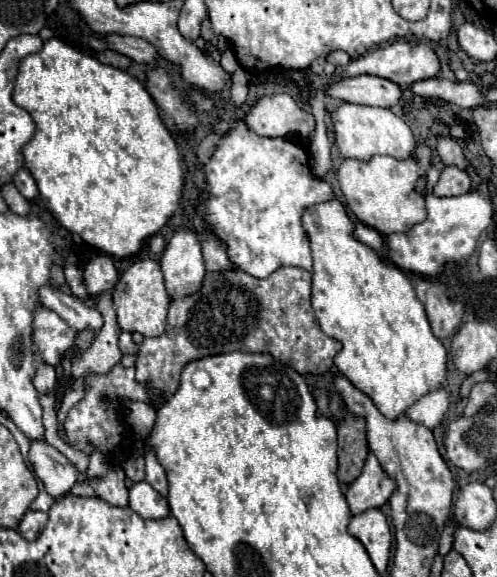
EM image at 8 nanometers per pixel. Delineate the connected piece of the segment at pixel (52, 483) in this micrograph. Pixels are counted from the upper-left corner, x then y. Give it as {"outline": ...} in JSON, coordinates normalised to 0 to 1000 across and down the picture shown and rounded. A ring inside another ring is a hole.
{"outline":[[[80,761],[60,764],[56,799],[60,799],[68,820],[76,823],[76,830],[89,837],[89,847],[109,865],[121,865],[133,854],[141,854],[141,844],[153,837],[157,816],[105,771],[97,771],[93,764],[80,764]]]}

